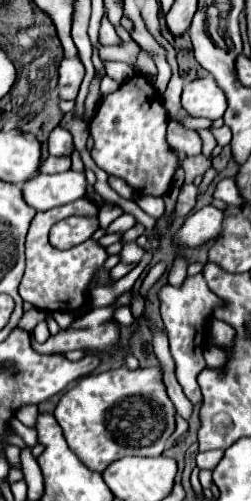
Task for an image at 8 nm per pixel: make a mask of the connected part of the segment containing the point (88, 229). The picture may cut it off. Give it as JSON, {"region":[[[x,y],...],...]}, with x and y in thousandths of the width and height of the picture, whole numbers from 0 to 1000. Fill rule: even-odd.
{"region":[[[267,433],[219,445],[195,461],[195,485],[227,497],[283,497],[347,481],[394,457],[386,433]]]}

